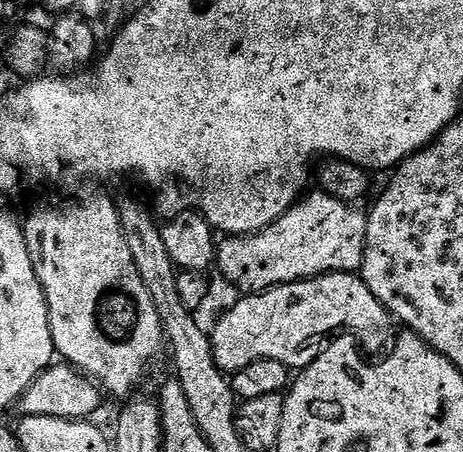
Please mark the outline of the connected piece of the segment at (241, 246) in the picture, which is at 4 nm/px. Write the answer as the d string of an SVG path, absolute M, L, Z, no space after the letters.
M320 189L314 191L314 195L298 199L287 214L267 229L255 235L220 240L215 267L231 286L238 287L241 293L256 293L332 271L360 272L365 259L366 212L357 211L361 209Z

